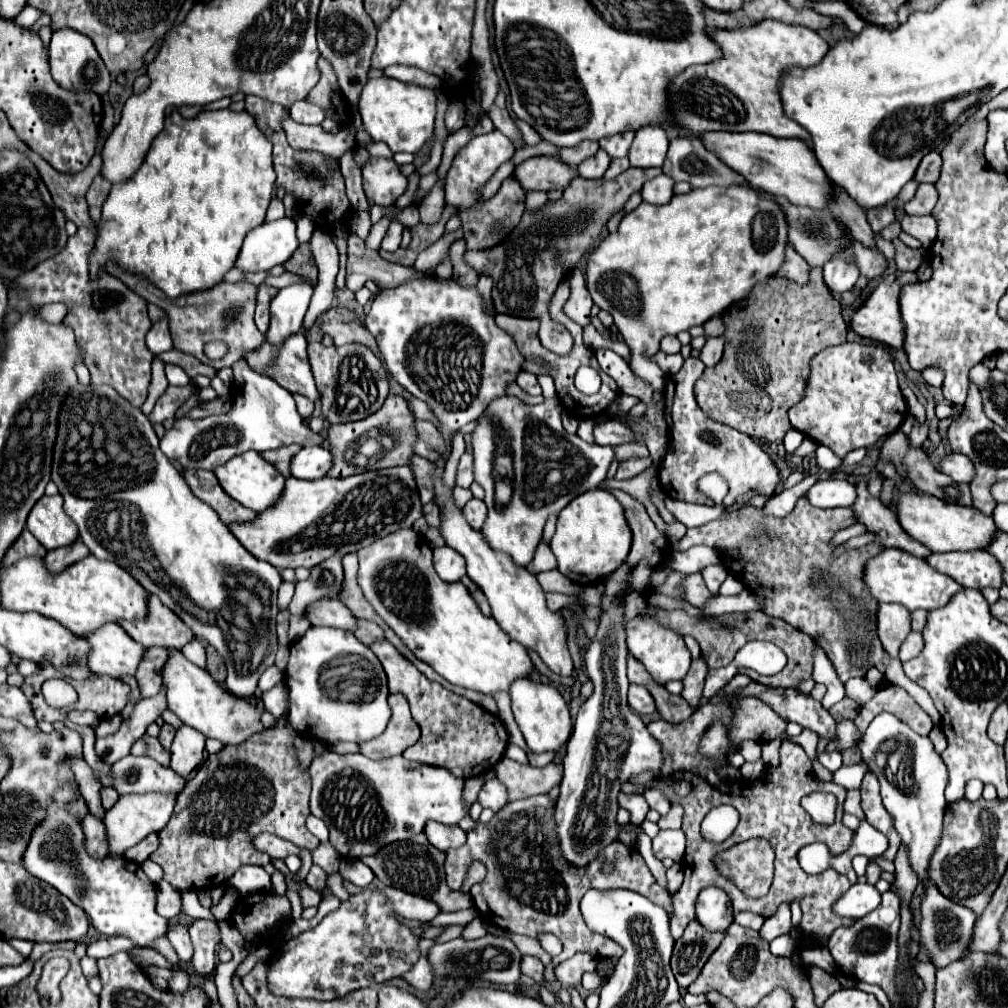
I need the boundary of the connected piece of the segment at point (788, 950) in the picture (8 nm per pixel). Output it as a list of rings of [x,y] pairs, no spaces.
[[[780,935],[780,939],[774,939],[770,943],[770,953],[780,957],[790,957],[794,953],[794,939],[790,935]]]

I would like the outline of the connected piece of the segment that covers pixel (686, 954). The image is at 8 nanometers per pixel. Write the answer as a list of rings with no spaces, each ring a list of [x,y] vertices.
[[[688,923],[684,935],[676,941],[672,953],[672,971],[682,989],[686,989],[702,971],[712,951],[720,945],[724,933],[710,933],[700,923]]]

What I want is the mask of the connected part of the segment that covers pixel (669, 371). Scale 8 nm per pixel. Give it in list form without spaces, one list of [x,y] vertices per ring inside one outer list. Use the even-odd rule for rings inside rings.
[[[658,351],[658,353],[652,355],[650,359],[656,361],[656,363],[660,365],[660,369],[662,369],[666,375],[674,375],[674,373],[678,373],[680,367],[682,367],[682,361],[684,361],[680,353],[676,353],[676,355],[668,355],[668,353],[664,353],[664,351]]]

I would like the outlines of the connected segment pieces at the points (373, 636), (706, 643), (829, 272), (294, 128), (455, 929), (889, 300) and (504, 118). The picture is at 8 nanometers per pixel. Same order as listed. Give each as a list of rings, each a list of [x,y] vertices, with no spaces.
[[[360,619],[360,627],[354,631],[354,635],[356,635],[364,645],[372,645],[372,643],[384,639],[384,631],[382,631],[374,621],[364,621],[364,619]]]
[[[656,609],[650,613],[656,621],[664,623],[668,629],[674,629],[680,635],[692,635],[702,649],[702,655],[708,661],[710,669],[718,669],[718,667],[726,667],[734,655],[738,653],[738,649],[742,649],[748,641],[768,641],[774,643],[776,647],[780,647],[787,656],[787,664],[776,675],[764,677],[758,673],[750,673],[750,679],[768,685],[768,687],[798,687],[804,679],[812,677],[812,669],[814,669],[814,639],[802,631],[798,631],[796,627],[788,625],[782,619],[764,615],[762,611],[748,611],[748,613],[724,613],[724,615],[716,615],[716,617],[694,617],[688,615],[682,609],[674,609],[674,611],[666,611],[666,609]]]
[[[832,259],[824,265],[824,283],[832,293],[844,293],[854,287],[858,271],[852,265],[846,265],[844,259]]]
[[[290,115],[282,119],[282,129],[288,137],[288,143],[294,147],[294,149],[300,149],[300,151],[318,151],[318,153],[324,153],[324,155],[344,155],[346,149],[354,149],[354,135],[356,135],[356,129],[358,129],[360,121],[356,119],[352,123],[352,129],[350,131],[338,131],[336,135],[332,133],[326,133],[322,127],[312,127],[312,125],[302,125],[302,123],[296,123]]]
[[[447,925],[445,926],[444,932],[435,938],[435,942],[444,943],[459,937],[464,929],[461,925]]]
[[[896,271],[892,275],[886,275],[878,287],[872,291],[872,295],[866,299],[866,303],[854,313],[852,317],[852,331],[858,333],[860,337],[866,337],[866,339],[872,339],[872,341],[878,341],[878,343],[884,343],[888,347],[894,347],[894,349],[902,349],[904,347],[904,323],[902,323],[902,315],[900,315],[900,289],[906,285],[906,283],[918,283],[918,273],[916,271]]]
[[[492,105],[490,109],[488,109],[488,117],[492,119],[492,123],[494,123],[494,127],[498,129],[498,131],[502,131],[518,149],[520,147],[524,147],[524,141],[522,141],[522,135],[520,135],[520,131],[518,131],[518,127],[514,125],[514,121],[512,121],[512,117],[508,115],[508,111],[506,109],[500,109],[500,107],[496,107],[496,105]]]

